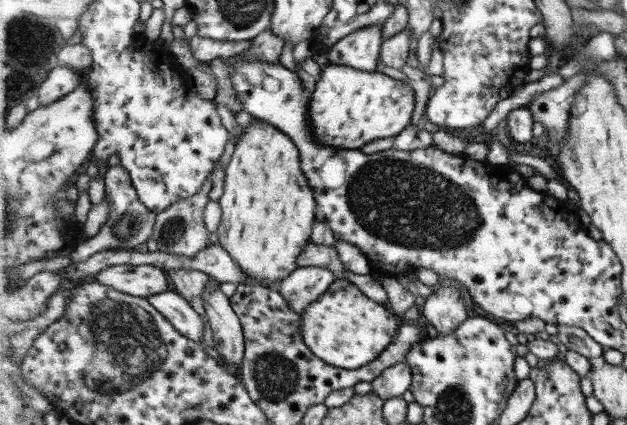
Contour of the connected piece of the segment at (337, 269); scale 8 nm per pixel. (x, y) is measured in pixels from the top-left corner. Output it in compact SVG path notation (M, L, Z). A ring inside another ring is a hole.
M311 240L305 252L298 258L299 267L326 266L328 270L336 275L336 279L344 279L346 271L350 271L342 260L336 247L326 244L316 244Z

